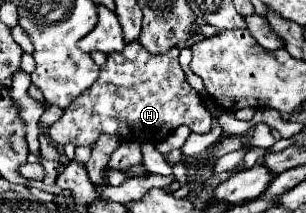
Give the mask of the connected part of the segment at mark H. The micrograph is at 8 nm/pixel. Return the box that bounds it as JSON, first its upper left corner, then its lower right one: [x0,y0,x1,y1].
[48,42,212,146]

